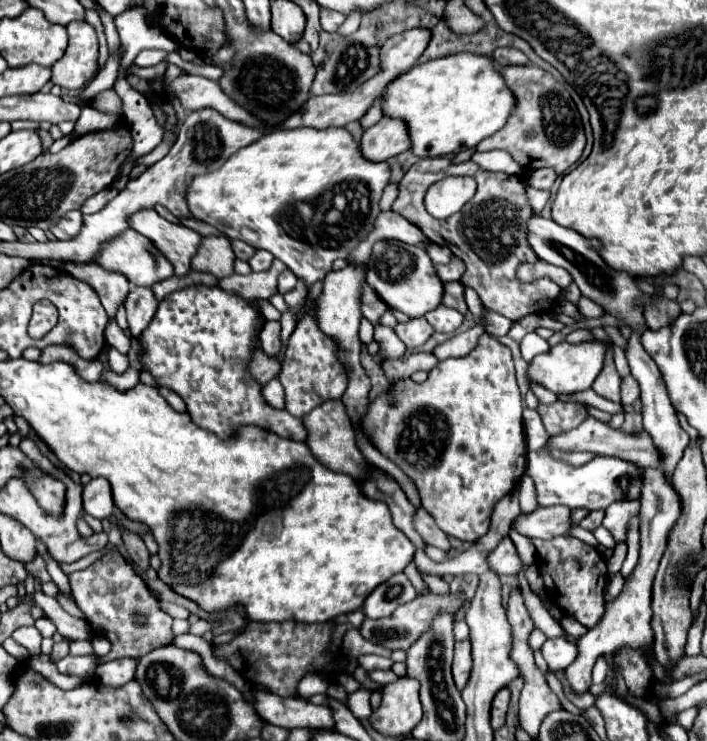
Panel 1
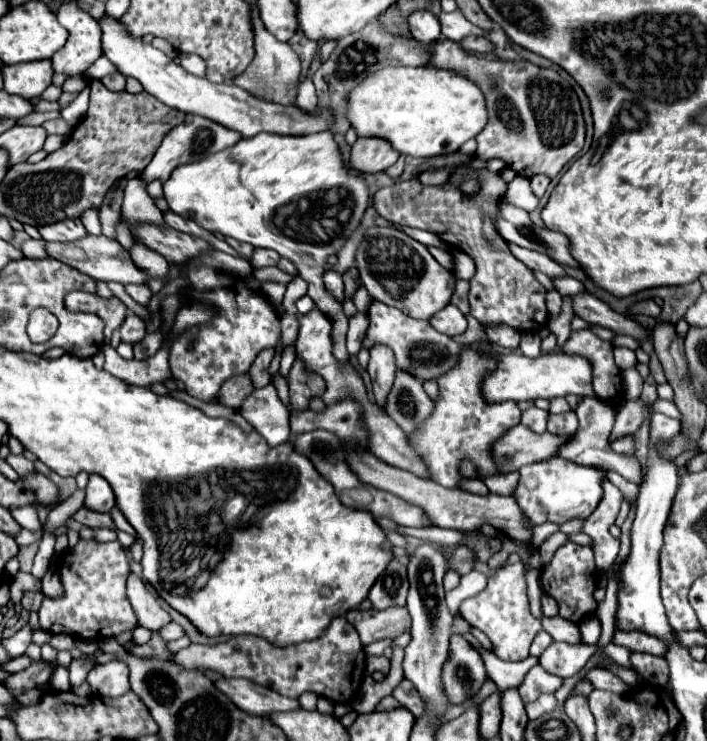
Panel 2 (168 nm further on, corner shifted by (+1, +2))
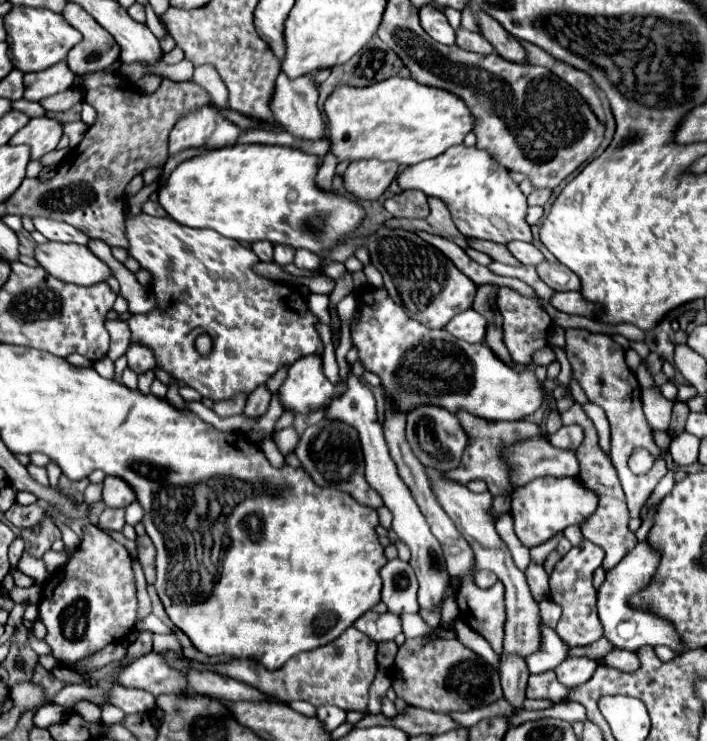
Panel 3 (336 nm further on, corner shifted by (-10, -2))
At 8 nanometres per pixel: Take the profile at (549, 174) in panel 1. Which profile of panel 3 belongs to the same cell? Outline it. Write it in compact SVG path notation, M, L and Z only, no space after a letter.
M544 187L544 189L534 189L530 195L528 195L528 205L546 205L548 199L552 195L552 189Z

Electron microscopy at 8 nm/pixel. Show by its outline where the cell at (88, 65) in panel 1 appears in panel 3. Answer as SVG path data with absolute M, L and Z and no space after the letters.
M68 3L62 15L74 29L78 29L84 35L84 39L78 45L74 45L74 49L66 57L70 71L74 71L76 75L86 75L102 71L118 59L120 47L116 45L114 37L108 31L104 31L102 25L94 21L94 17L84 13L80 5Z

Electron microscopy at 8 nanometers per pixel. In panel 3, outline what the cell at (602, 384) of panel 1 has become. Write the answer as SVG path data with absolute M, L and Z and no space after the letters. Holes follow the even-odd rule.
M566 329L566 353L568 361L574 369L574 377L586 391L588 399L602 407L606 411L606 417L610 421L612 431L612 451L610 459L618 471L618 477L622 481L622 489L626 493L630 517L640 517L640 509L658 485L658 481L666 475L666 463L660 457L660 449L652 439L652 427L648 425L644 413L642 413L642 401L640 401L640 385L634 377L634 373L624 363L624 349L614 343L604 333L590 333L586 329ZM644 447L654 457L654 465L646 475L634 475L628 467L628 457L634 449Z

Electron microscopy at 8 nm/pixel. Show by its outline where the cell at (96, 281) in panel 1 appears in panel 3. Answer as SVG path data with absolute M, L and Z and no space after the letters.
M106 319L104 321L104 327L106 327L106 331L112 337L108 357L112 361L116 361L120 355L126 353L128 345L130 345L130 329L128 329L128 323L122 321L122 319Z

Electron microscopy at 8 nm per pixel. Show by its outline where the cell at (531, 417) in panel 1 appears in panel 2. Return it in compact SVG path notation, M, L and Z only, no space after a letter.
M529 407L527 411L523 411L523 419L521 423L525 423L529 429L533 429L535 433L541 433L545 431L545 425L547 425L547 417L549 417L549 411L543 411L539 407Z

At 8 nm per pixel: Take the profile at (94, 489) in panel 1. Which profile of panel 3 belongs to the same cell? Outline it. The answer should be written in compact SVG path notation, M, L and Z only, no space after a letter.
M106 477L104 479L104 491L102 491L102 501L106 507L110 509L120 509L120 507L128 507L132 501L136 499L134 491L128 487L128 483L124 483L118 477Z

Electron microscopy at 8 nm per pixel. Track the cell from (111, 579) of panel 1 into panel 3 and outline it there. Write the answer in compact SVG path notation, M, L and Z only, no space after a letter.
M86 523L84 525L84 537L68 565L64 565L60 571L52 573L42 585L42 599L40 599L40 621L46 625L46 643L52 647L52 655L56 659L62 659L64 663L74 663L108 643L124 641L136 623L136 583L134 583L134 571L132 571L132 559L124 545L114 541L110 535L102 533L96 525Z

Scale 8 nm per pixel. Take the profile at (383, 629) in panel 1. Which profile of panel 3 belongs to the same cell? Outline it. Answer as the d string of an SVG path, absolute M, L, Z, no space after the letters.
M364 613L354 627L358 631L362 631L364 635L368 635L376 643L392 641L396 639L396 635L402 633L402 619L398 615L392 613L384 613L384 615L372 615L372 613Z

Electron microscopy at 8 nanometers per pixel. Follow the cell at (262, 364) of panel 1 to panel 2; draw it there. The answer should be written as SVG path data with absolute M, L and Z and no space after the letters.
M235 375L229 381L225 381L225 385L219 389L217 397L221 397L221 405L231 407L231 409L239 409L239 405L245 401L245 397L253 391L253 385L249 381L247 375Z

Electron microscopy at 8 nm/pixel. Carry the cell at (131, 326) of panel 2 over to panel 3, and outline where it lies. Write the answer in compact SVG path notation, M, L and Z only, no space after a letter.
M132 343L128 347L128 367L136 369L136 373L142 373L142 371L148 371L148 369L154 369L156 367L156 359L154 359L154 353L148 345L140 345L140 343Z

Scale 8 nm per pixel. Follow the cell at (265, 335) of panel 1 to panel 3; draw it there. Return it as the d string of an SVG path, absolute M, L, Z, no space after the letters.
M266 385L256 387L256 389L248 395L248 403L246 403L244 413L246 413L248 417L260 417L260 415L264 415L264 413L268 411L270 399L272 399L272 393L268 391Z

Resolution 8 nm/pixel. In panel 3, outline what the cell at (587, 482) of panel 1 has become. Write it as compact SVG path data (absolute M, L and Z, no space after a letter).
M538 477L512 493L514 531L526 547L536 547L570 525L582 525L598 507L598 495L574 477Z

